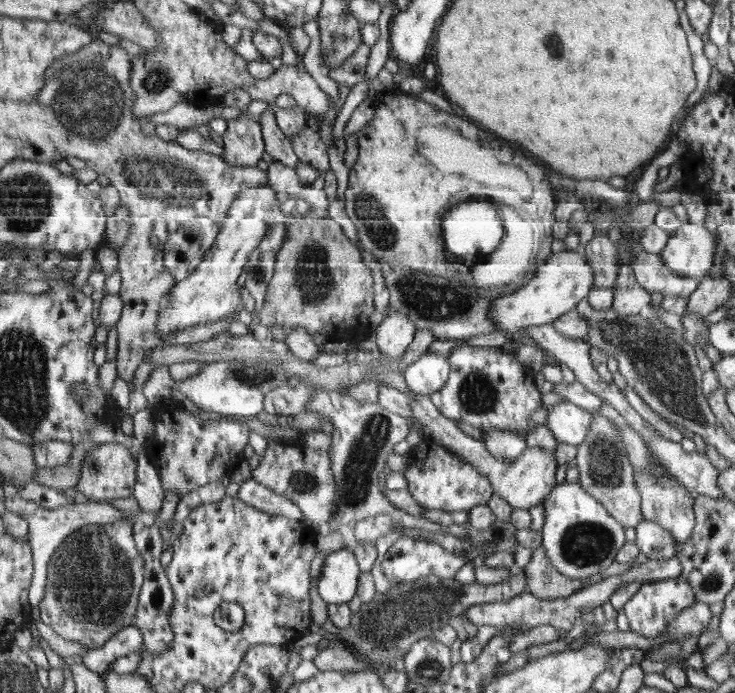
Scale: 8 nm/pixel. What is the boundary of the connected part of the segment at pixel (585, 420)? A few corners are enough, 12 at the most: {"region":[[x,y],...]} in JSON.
{"region":[[571,401],[549,408],[559,443],[579,446],[596,414]]}

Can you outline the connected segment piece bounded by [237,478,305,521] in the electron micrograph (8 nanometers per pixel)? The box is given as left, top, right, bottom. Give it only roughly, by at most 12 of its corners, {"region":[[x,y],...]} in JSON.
{"region":[[249,478],[237,496],[265,512],[297,521],[292,500]]}

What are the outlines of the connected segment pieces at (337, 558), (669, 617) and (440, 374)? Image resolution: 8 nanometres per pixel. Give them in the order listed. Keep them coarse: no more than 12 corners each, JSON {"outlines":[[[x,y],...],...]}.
{"outlines":[[[354,549],[328,552],[317,580],[327,604],[351,602],[362,569]],[[679,577],[643,583],[624,607],[630,630],[653,639],[697,597]],[[424,354],[404,372],[417,395],[432,395],[450,379],[447,355]]]}

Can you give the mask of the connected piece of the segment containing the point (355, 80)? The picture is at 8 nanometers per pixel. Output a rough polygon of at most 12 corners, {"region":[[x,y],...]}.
{"region":[[359,45],[340,68],[328,71],[337,84],[351,88],[365,80],[371,46]]}

